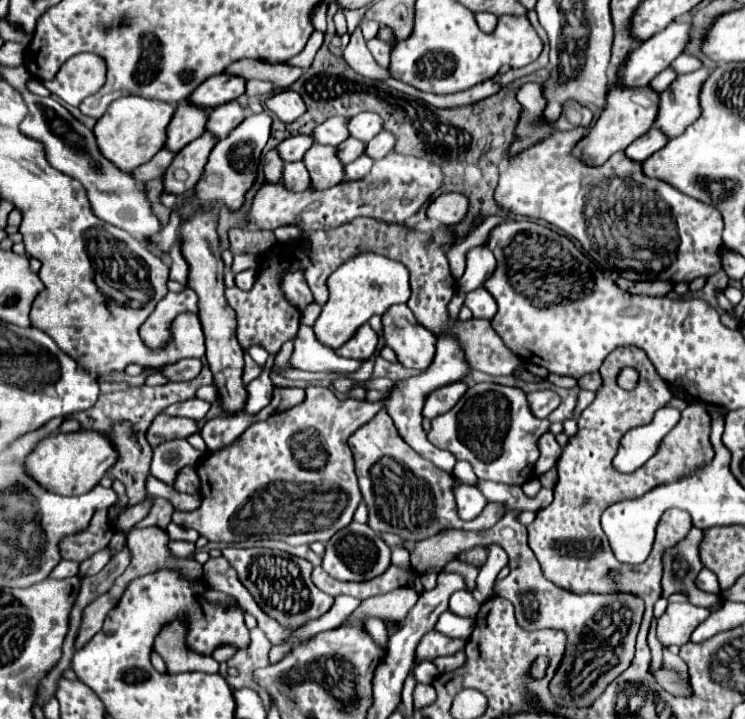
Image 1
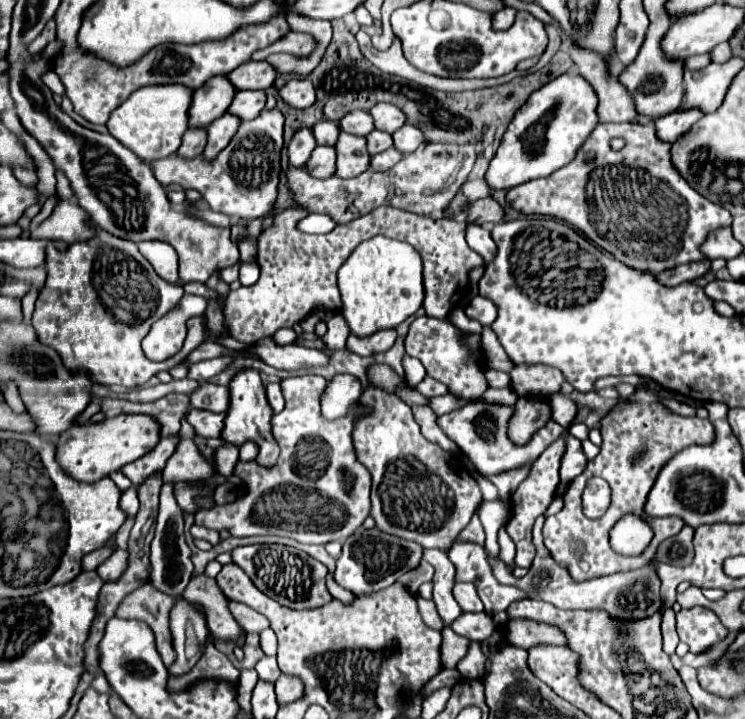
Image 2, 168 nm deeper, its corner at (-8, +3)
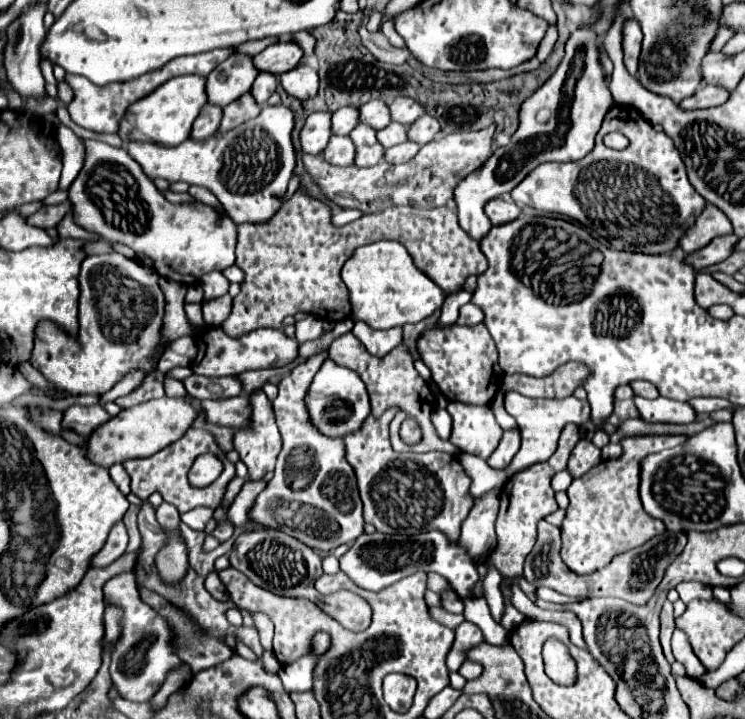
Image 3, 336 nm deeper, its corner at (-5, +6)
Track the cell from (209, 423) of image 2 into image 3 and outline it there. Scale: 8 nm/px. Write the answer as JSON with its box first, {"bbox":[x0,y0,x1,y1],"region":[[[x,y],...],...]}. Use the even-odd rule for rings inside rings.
{"bbox":[201,395,249,427],"region":[[[237,395],[221,401],[201,401],[201,411],[211,425],[241,427],[249,423],[247,395]]]}

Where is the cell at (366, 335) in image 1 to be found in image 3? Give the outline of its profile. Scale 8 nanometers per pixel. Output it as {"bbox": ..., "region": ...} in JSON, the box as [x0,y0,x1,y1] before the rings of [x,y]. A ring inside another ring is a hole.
{"bbox":[351,321,403,357],"region":[[[359,321],[355,323],[351,333],[365,345],[365,349],[371,355],[377,355],[377,357],[387,355],[393,347],[401,343],[401,337],[403,337],[401,327],[387,329],[387,331],[371,331],[371,327],[365,327],[365,323],[359,323]]]}

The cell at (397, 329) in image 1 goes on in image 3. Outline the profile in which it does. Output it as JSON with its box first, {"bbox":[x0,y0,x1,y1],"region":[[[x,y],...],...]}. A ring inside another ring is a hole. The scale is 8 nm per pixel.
{"bbox":[417,323,501,405],"region":[[[483,323],[473,325],[473,327],[465,327],[465,325],[451,325],[451,327],[431,327],[427,331],[423,331],[417,339],[417,353],[421,357],[421,361],[431,369],[431,379],[435,381],[435,385],[439,387],[439,391],[449,399],[449,401],[461,401],[461,403],[479,403],[479,405],[487,405],[495,393],[499,391],[499,383],[501,383],[501,369],[497,365],[497,349],[495,343],[487,331],[487,327]],[[491,377],[495,381],[495,391],[491,397],[489,385],[491,385]]]}

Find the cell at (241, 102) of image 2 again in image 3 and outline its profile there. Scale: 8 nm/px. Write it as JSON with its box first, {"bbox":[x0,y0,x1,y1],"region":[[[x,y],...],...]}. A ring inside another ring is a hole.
{"bbox":[249,73,277,105],"region":[[[259,73],[249,93],[253,95],[253,99],[259,105],[263,105],[263,103],[267,103],[267,99],[275,91],[275,87],[277,87],[277,77],[275,75],[271,75],[271,73]]]}

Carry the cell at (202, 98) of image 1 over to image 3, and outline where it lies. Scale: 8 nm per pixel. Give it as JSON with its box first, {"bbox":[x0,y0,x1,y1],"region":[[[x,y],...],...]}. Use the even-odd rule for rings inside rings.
{"bbox":[253,41,303,75],"region":[[[279,41],[259,55],[253,57],[253,65],[257,71],[267,71],[271,75],[281,75],[285,71],[291,71],[299,65],[299,59],[303,57],[303,51],[293,41]]]}

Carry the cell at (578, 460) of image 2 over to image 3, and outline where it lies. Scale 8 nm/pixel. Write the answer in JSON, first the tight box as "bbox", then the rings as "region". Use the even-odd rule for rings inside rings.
{"bbox":[567,439,601,477],"region":[[[581,439],[571,457],[569,457],[569,463],[567,463],[567,471],[573,475],[573,477],[583,477],[591,467],[595,467],[595,463],[601,461],[601,449],[595,447],[591,441],[587,439]]]}

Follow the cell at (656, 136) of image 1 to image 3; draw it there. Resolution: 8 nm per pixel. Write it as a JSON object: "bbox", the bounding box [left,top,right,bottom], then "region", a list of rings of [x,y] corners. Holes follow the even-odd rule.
{"bbox":[679,87,729,111],"region":[[[699,87],[695,91],[695,95],[683,99],[679,103],[681,109],[685,111],[693,111],[693,109],[709,109],[709,107],[715,107],[715,105],[721,105],[725,103],[729,97],[727,91],[723,91],[721,87]]]}

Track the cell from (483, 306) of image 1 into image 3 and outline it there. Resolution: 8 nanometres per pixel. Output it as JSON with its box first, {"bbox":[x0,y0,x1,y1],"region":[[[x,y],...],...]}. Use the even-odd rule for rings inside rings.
{"bbox":[457,303,483,325],"region":[[[467,303],[467,305],[463,305],[461,309],[459,309],[459,319],[457,319],[457,323],[459,325],[477,325],[477,323],[481,323],[483,321],[483,311],[479,311],[479,307],[477,305],[473,305],[473,303]]]}

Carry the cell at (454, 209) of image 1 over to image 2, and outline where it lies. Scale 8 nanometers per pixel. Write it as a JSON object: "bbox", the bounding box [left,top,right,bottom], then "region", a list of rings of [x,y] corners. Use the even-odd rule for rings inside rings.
{"bbox":[468,198,504,224],"region":[[[482,198],[468,204],[468,222],[476,224],[498,224],[504,220],[504,208],[494,198]]]}

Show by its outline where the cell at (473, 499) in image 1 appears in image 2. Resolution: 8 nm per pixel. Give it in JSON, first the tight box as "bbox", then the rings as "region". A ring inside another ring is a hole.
{"bbox":[480,500,508,558],"region":[[[492,500],[492,502],[482,502],[480,504],[480,520],[484,524],[486,530],[486,552],[490,558],[498,558],[500,556],[500,544],[498,544],[498,530],[502,528],[502,524],[506,522],[506,514],[508,508],[502,500]]]}

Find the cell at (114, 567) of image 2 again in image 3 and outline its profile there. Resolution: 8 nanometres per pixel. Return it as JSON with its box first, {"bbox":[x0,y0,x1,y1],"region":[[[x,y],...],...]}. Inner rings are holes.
{"bbox":[103,571,179,703],"region":[[[131,571],[111,577],[103,585],[103,593],[105,593],[107,605],[113,605],[123,611],[123,619],[121,619],[123,629],[111,651],[109,671],[111,671],[113,685],[117,687],[119,695],[127,701],[135,701],[135,703],[151,701],[151,697],[159,691],[165,679],[165,673],[179,663],[179,657],[169,647],[169,639],[171,639],[169,627],[167,623],[163,623],[163,619],[159,619],[159,615],[155,615],[151,607],[147,607],[139,599],[139,591]]]}

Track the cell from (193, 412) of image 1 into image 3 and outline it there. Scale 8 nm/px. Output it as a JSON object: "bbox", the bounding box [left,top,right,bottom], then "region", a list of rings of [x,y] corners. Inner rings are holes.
{"bbox":[185,375,241,399],"region":[[[189,375],[185,381],[187,393],[195,399],[229,399],[241,393],[241,383],[237,377],[203,377]]]}

